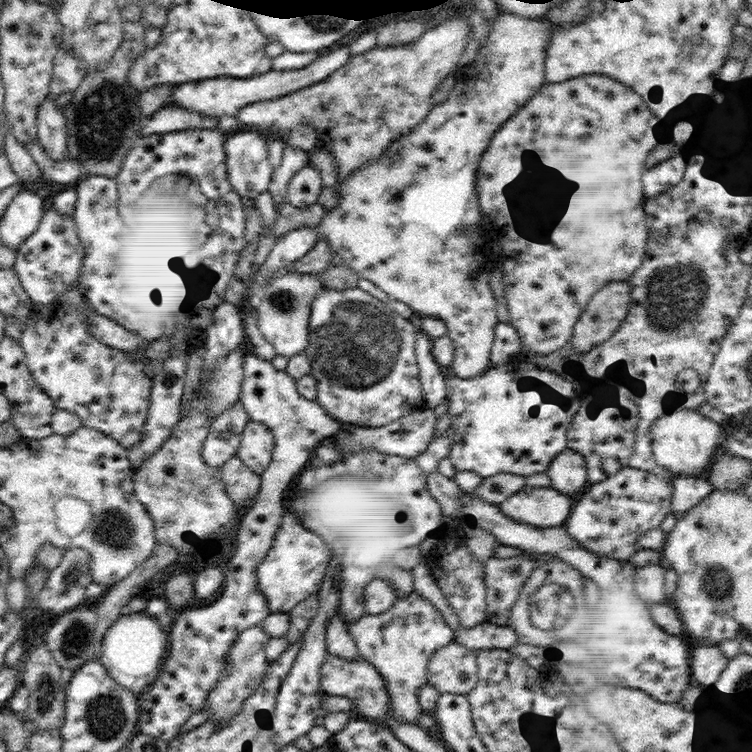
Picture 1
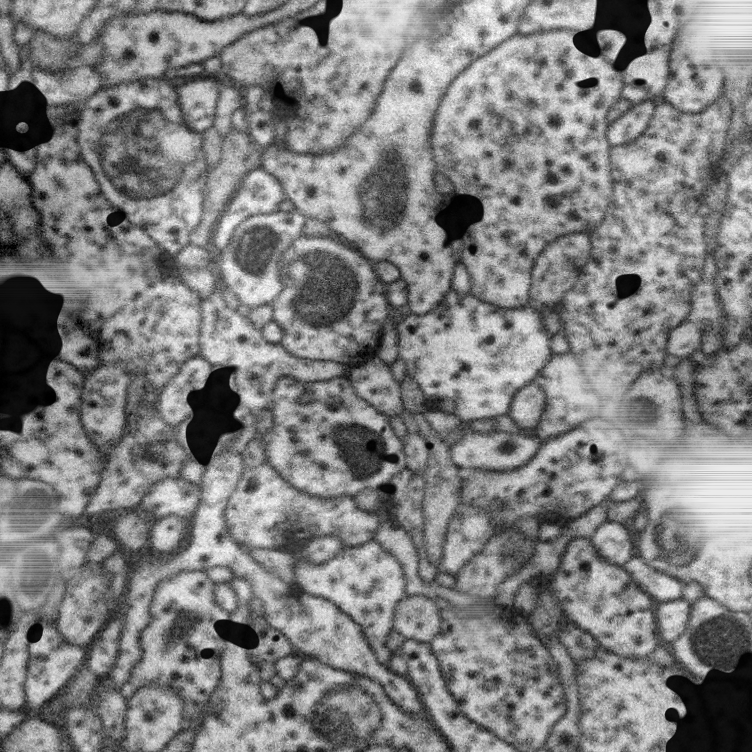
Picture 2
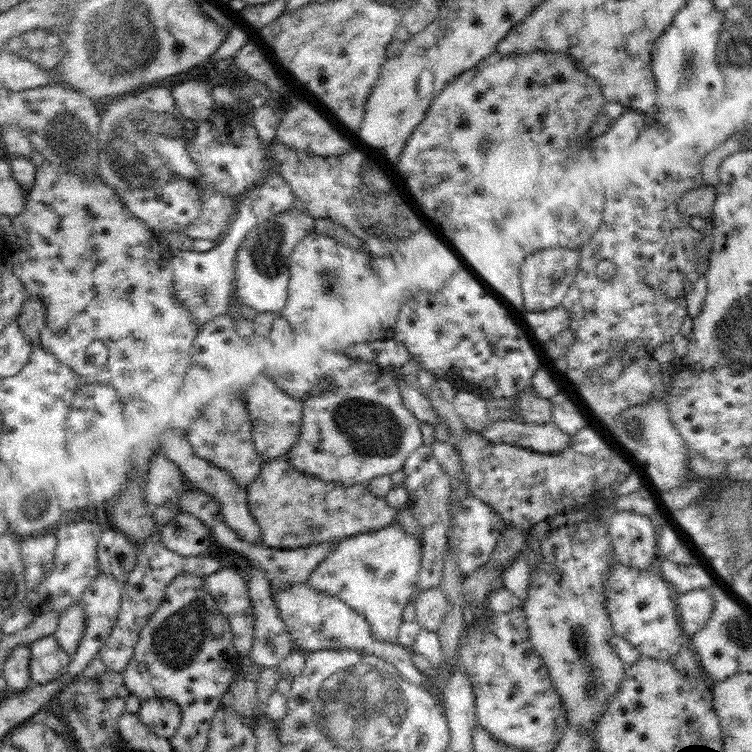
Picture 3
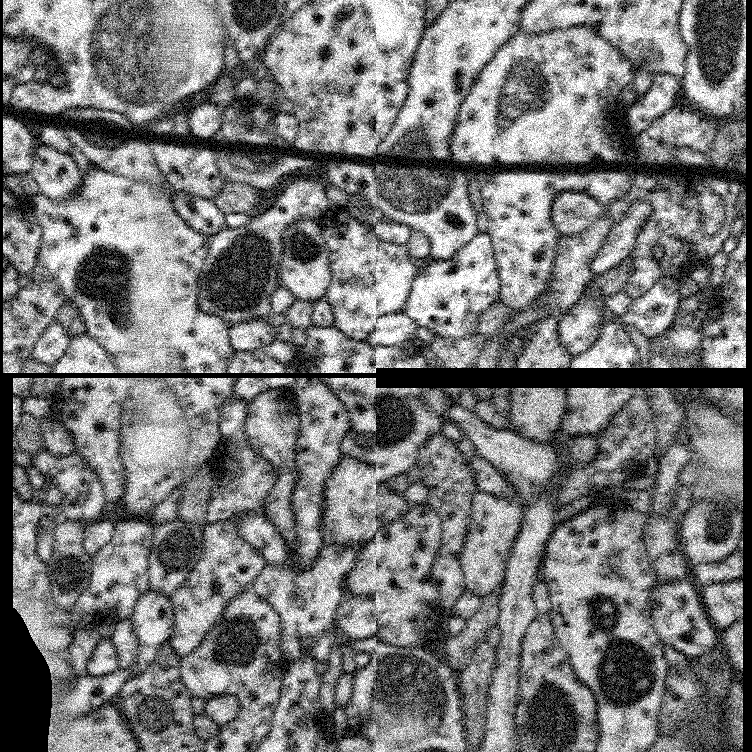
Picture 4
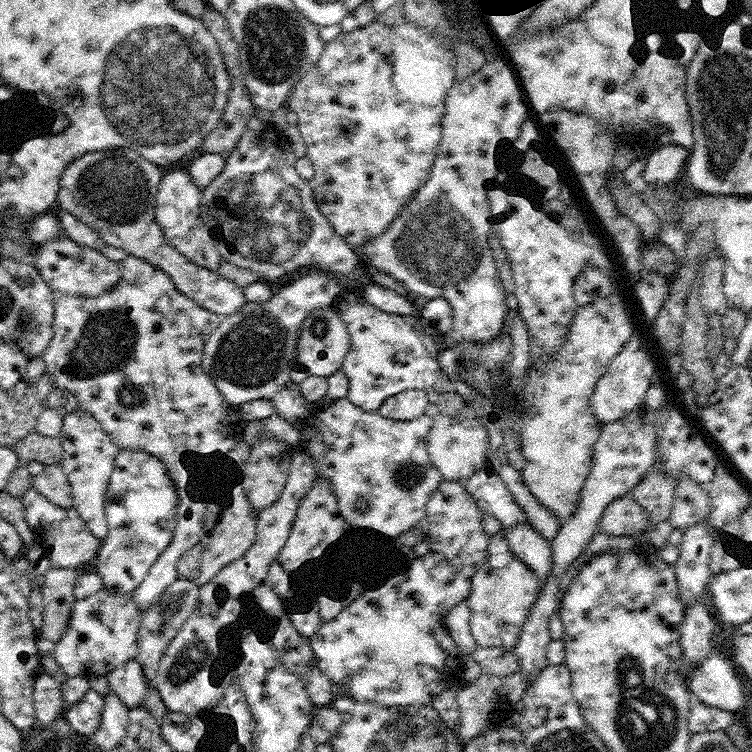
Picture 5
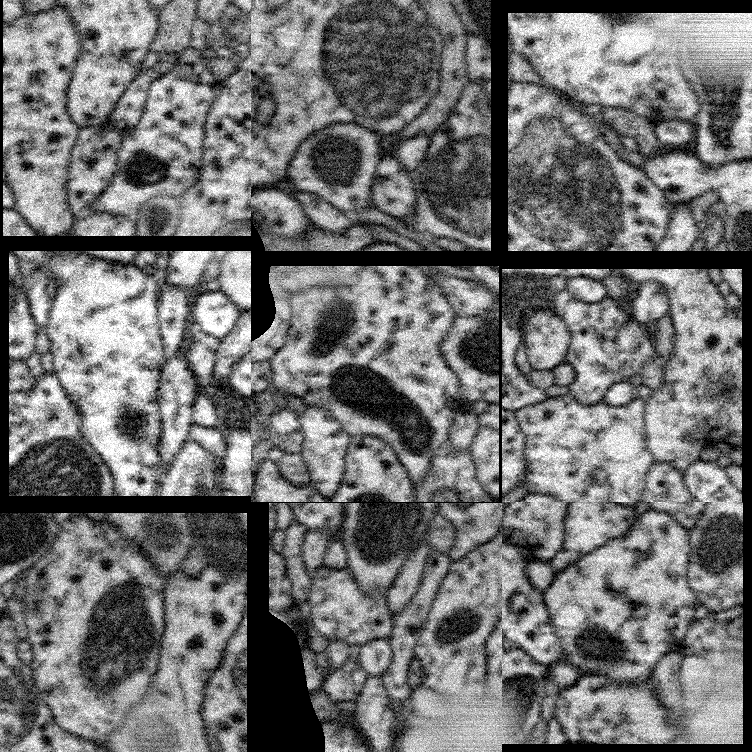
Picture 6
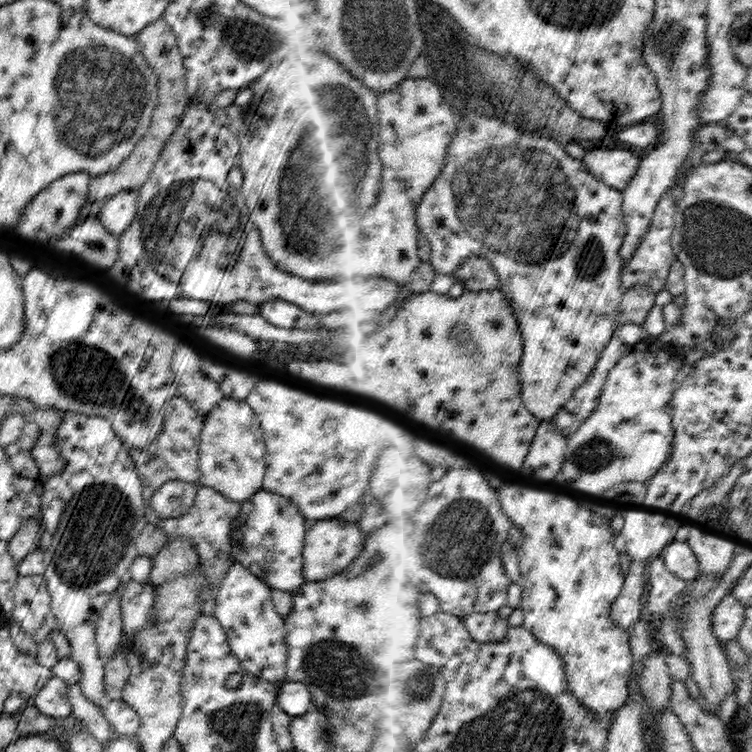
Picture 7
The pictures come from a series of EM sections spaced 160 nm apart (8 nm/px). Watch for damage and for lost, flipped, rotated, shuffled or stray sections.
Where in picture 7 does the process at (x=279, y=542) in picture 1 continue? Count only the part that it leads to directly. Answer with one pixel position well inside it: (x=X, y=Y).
(x=330, y=546)

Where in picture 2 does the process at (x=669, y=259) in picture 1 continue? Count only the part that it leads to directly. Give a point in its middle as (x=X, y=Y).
(x=650, y=251)

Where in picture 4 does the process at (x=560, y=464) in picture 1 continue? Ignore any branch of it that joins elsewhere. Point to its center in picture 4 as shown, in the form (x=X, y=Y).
(x=581, y=328)

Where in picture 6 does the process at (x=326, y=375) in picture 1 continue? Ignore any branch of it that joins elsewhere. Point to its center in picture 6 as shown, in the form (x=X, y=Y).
(x=606, y=347)

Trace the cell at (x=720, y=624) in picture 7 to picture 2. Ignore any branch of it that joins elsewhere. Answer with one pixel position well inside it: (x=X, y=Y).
(x=673, y=618)

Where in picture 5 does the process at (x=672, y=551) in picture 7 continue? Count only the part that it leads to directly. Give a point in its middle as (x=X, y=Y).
(x=741, y=594)

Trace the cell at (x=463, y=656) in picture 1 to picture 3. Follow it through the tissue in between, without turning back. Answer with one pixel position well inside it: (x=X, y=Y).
(x=430, y=607)

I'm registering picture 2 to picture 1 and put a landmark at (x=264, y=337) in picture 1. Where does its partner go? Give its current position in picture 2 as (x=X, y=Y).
(x=228, y=277)

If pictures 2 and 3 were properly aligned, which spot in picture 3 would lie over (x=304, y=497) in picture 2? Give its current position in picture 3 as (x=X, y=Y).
(x=318, y=486)

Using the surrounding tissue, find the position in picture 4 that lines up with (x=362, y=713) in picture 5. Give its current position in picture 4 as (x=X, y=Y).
(x=373, y=654)

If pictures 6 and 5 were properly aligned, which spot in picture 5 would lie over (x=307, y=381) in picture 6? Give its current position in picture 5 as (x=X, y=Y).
(x=73, y=397)

